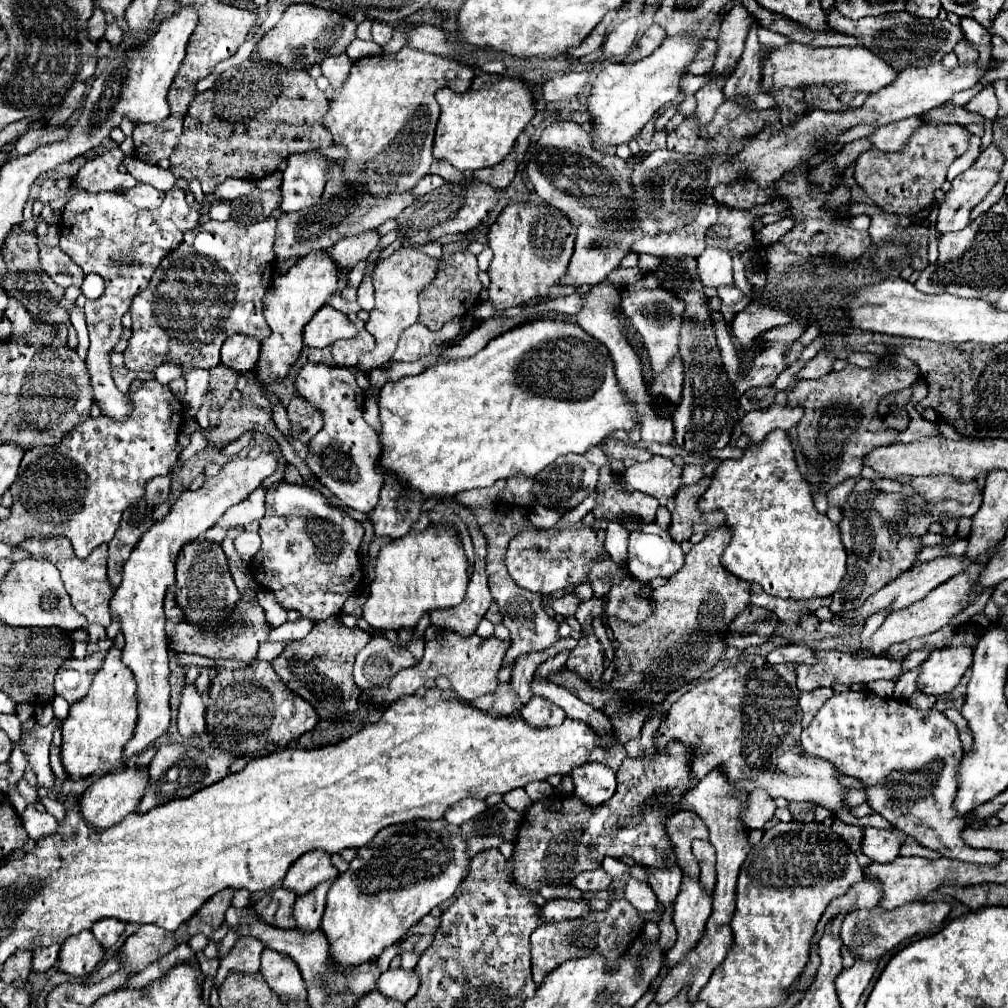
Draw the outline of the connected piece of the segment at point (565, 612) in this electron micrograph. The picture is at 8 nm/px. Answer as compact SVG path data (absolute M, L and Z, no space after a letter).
M564 594L562 598L556 598L556 600L550 600L548 602L550 608L560 614L560 616L574 616L576 614L576 608L580 606L580 600L574 596L574 594Z

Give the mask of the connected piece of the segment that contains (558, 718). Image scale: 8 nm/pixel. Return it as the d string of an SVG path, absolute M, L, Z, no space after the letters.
M532 696L532 700L522 708L520 714L524 722L528 722L534 728L548 728L548 726L562 724L566 720L566 714L560 706L554 706L552 702L536 696Z

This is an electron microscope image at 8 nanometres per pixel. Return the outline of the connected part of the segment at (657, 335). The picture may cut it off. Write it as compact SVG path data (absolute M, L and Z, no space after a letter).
M648 274L646 278L630 284L626 290L622 290L622 312L626 318L638 328L640 336L644 338L644 346L650 356L650 366L656 374L662 374L662 368L666 368L666 362L676 356L678 352L678 334L680 334L680 324L682 324L682 314L684 306L670 294L666 288L660 286L660 282Z

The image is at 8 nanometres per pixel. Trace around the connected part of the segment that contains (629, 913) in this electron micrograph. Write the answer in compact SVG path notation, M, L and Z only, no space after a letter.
M612 900L610 906L604 912L586 912L572 920L562 920L558 924L540 924L530 938L532 944L532 974L536 986L542 984L544 976L550 974L554 968L558 968L562 962L572 958L582 958L590 954L602 954L606 960L616 966L622 952L626 952L626 946L630 946L638 934L642 934L644 918L638 914L638 910L628 900Z

